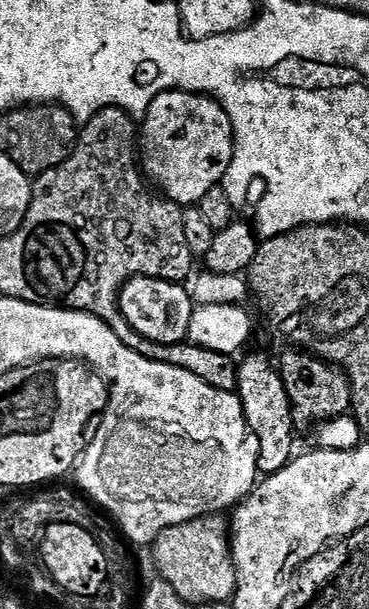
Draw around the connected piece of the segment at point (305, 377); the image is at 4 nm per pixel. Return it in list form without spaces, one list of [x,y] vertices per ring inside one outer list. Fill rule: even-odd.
[[[288,349],[278,361],[278,370],[289,395],[292,406],[292,417],[297,428],[311,428],[317,421],[337,419],[340,415],[347,415],[352,409],[352,390],[350,381],[344,372],[331,363],[320,359],[317,355],[303,349]]]

